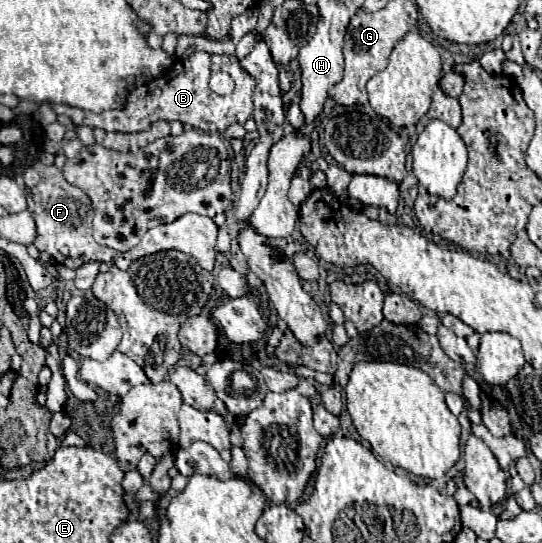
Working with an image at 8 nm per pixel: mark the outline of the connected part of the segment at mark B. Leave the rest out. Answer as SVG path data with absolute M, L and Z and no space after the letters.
M195 52L193 56L185 58L181 64L183 64L183 70L177 76L173 78L161 76L145 86L135 88L129 94L127 106L123 110L105 110L101 114L93 114L89 110L79 110L79 108L61 106L61 104L51 104L51 108L55 114L67 114L77 126L103 128L107 132L143 132L157 120L165 120L165 122L179 120L181 124L189 124L203 132L223 134L231 124L235 122L245 124L253 116L253 94L255 94L257 82L239 66L239 60L235 56L219 56L219 70L225 70L235 80L235 90L229 96L219 96L209 88L209 74L217 68L213 64L213 54Z

